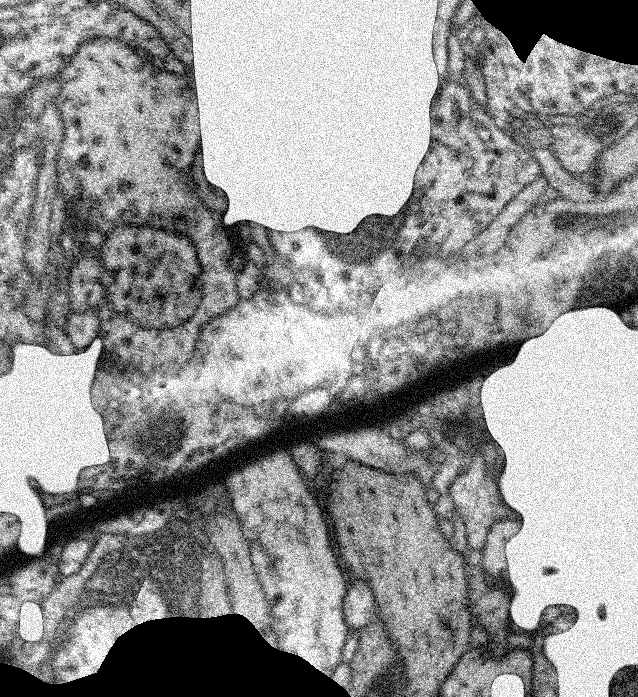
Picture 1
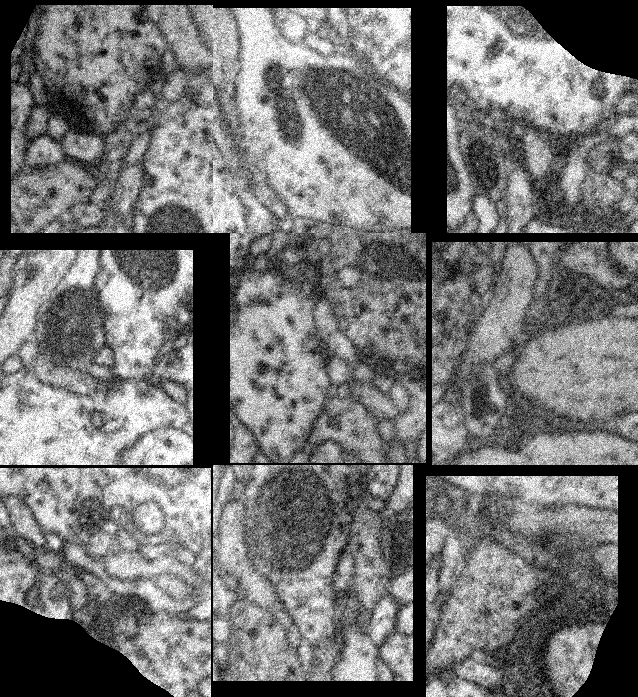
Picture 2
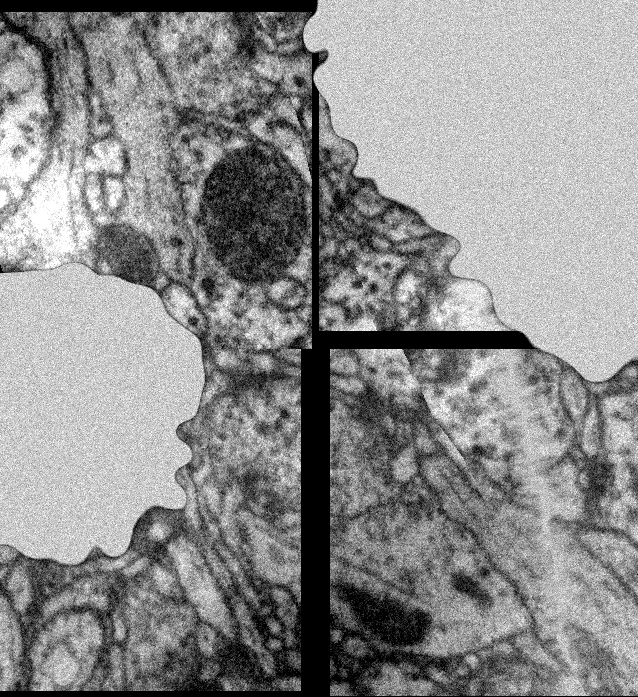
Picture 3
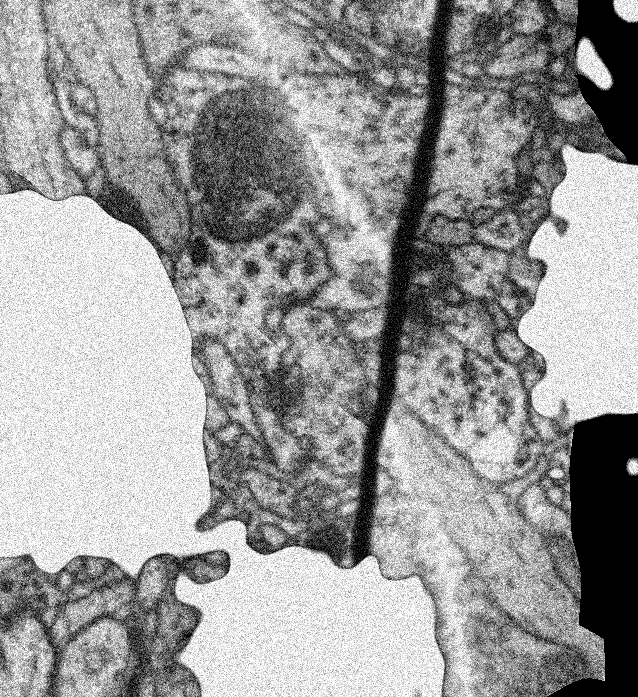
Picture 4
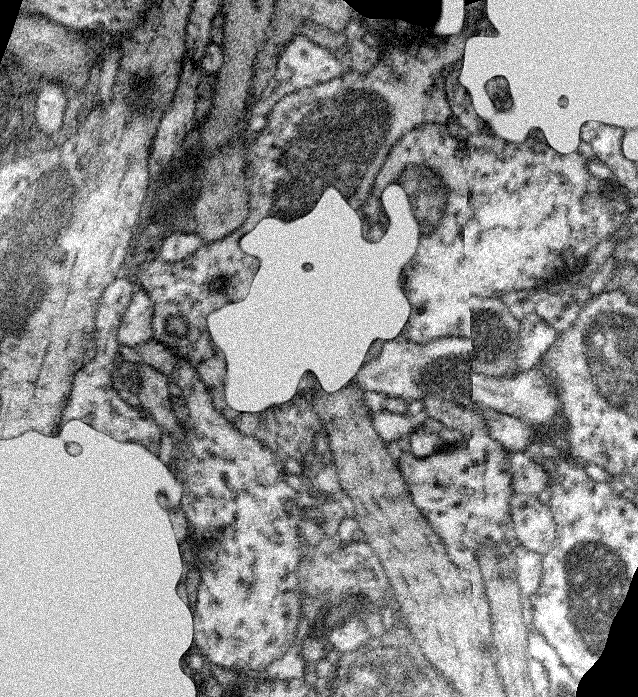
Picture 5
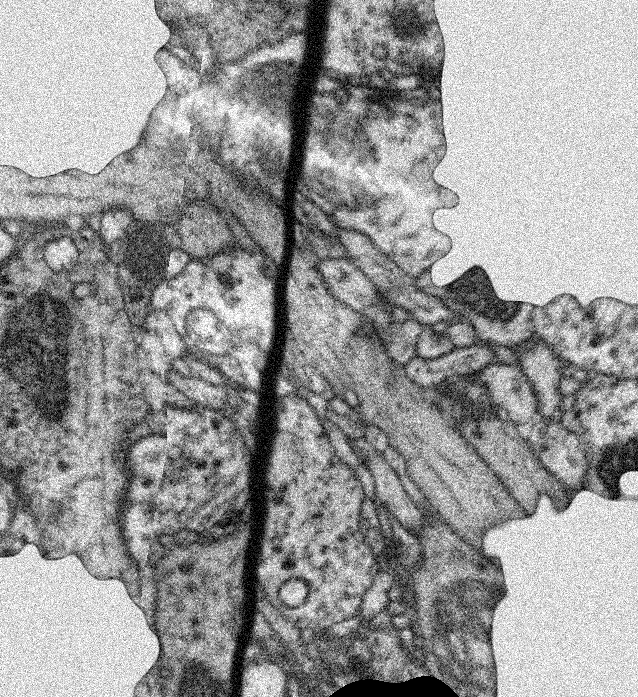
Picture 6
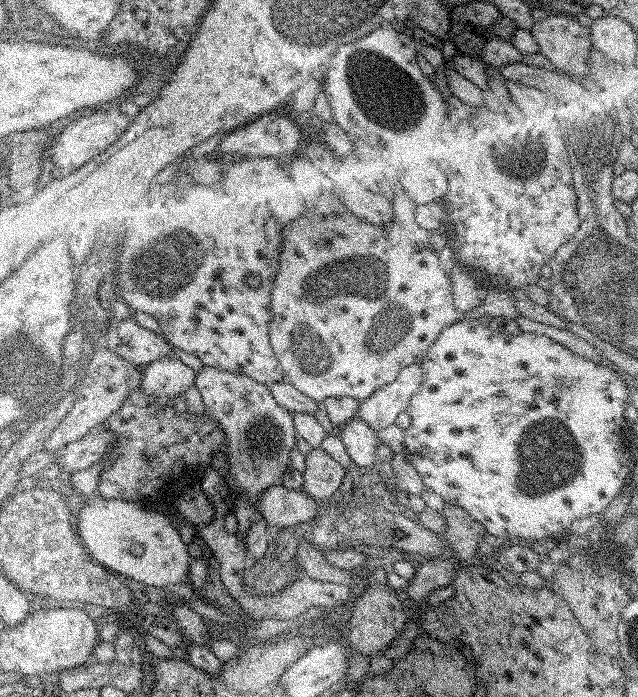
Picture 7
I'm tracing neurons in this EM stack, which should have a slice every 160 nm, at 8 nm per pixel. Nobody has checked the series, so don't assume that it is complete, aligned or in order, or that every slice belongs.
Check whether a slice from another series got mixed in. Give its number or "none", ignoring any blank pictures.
7

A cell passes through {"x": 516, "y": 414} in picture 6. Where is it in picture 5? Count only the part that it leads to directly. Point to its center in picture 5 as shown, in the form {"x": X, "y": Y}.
{"x": 531, "y": 478}

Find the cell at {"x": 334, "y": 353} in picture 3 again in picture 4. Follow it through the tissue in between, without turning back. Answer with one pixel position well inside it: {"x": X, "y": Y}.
{"x": 367, "y": 325}

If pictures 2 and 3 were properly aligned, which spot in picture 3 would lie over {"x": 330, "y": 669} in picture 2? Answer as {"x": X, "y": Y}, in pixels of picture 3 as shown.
{"x": 147, "y": 104}

